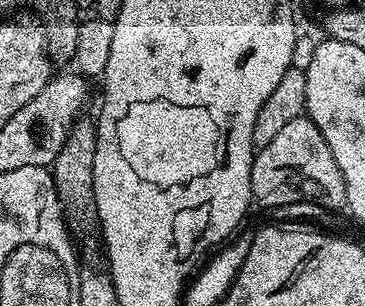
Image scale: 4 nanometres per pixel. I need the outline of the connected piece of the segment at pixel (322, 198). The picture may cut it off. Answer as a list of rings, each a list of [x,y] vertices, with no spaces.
[[[304,115],[284,127],[273,143],[258,150],[251,164],[251,195],[263,205],[295,205],[298,201],[312,201],[327,209],[343,209],[347,204],[347,187],[337,159],[329,149],[315,121]]]

